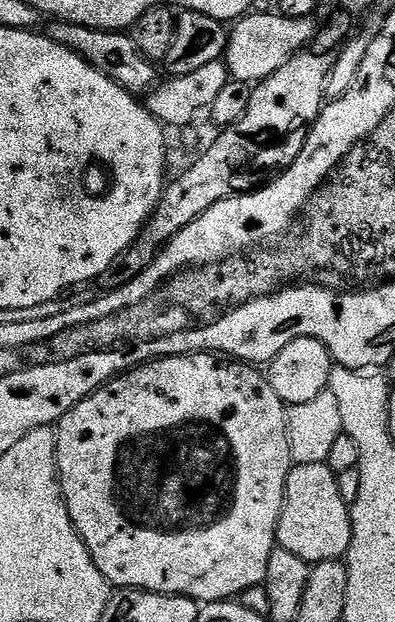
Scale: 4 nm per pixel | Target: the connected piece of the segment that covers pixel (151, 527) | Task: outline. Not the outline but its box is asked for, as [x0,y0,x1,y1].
[55,353,295,604]

